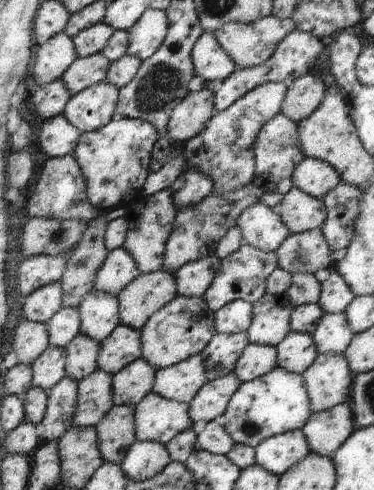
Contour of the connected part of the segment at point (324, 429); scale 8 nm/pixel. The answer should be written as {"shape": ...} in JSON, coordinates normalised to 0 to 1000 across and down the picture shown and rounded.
{"shape":[[[936,822],[850,839],[807,876],[832,922],[885,933],[949,880]]]}

